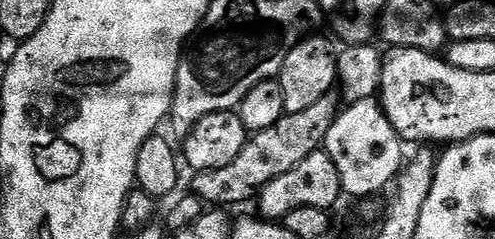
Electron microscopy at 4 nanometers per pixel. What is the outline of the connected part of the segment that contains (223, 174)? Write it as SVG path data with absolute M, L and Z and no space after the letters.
M328 91L317 99L309 100L306 111L285 113L274 127L266 127L266 131L249 136L247 143L238 151L238 159L226 167L218 167L210 171L202 171L193 176L191 192L201 197L209 206L228 207L224 205L240 205L257 196L270 182L278 179L278 175L286 175L286 171L294 171L306 155L317 152L326 139L326 131L334 123L337 113L342 108L342 101L335 92Z

